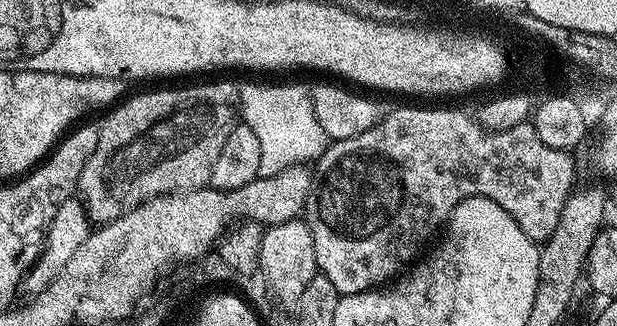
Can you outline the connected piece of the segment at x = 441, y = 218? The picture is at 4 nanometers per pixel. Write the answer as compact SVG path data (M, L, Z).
M399 107L396 111L389 112L388 115L386 112L380 123L373 125L373 129L365 129L365 133L357 133L357 137L334 140L317 160L317 166L319 166L319 171L317 167L317 186L313 191L313 202L305 211L305 222L311 228L313 253L315 254L315 265L318 274L324 275L329 281L333 281L333 289L337 289L340 295L370 291L394 280L420 254L419 238L430 227L439 226L440 228L450 218L452 209L463 198L469 196L485 196L486 199L495 201L517 221L527 237L536 243L544 243L552 235L553 229L556 228L557 221L563 213L564 203L575 185L573 184L575 163L571 156L573 155L568 150L549 147L549 145L543 143L534 124L529 121L518 123L511 130L489 132L486 128L480 127L472 116L470 118L461 111L446 111L443 107Z

